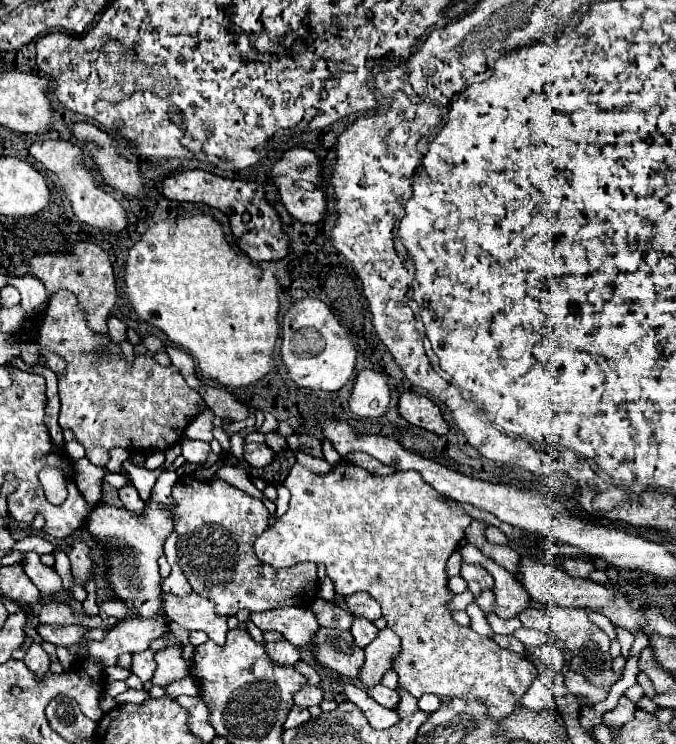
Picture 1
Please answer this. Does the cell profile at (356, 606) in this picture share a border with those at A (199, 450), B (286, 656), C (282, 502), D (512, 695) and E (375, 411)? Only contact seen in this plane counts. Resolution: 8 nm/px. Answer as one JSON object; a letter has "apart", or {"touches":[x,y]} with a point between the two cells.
{"A":"apart","B":"apart","C":"apart","D":{"touches":[370,595]},"E":"apart"}

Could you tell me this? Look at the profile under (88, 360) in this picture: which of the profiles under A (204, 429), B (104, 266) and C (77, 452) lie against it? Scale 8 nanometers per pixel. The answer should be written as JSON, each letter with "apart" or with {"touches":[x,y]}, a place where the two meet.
{"A":{"touches":[190,421]},"B":{"touches":[80,309]},"C":{"touches":[82,445]}}

